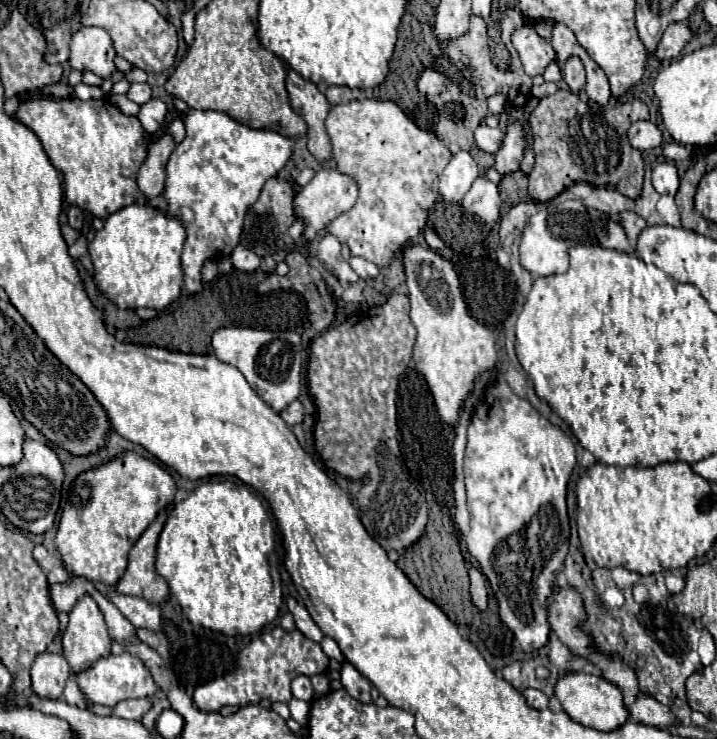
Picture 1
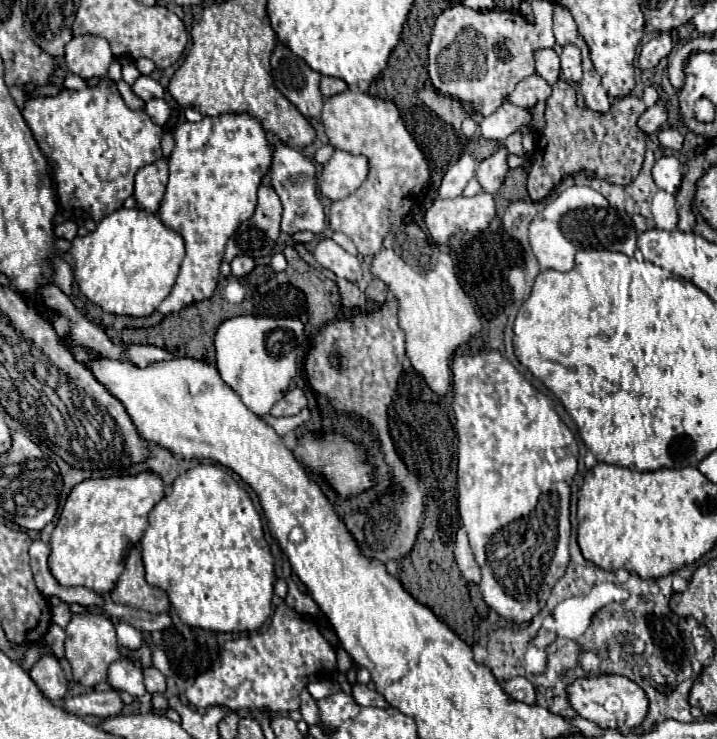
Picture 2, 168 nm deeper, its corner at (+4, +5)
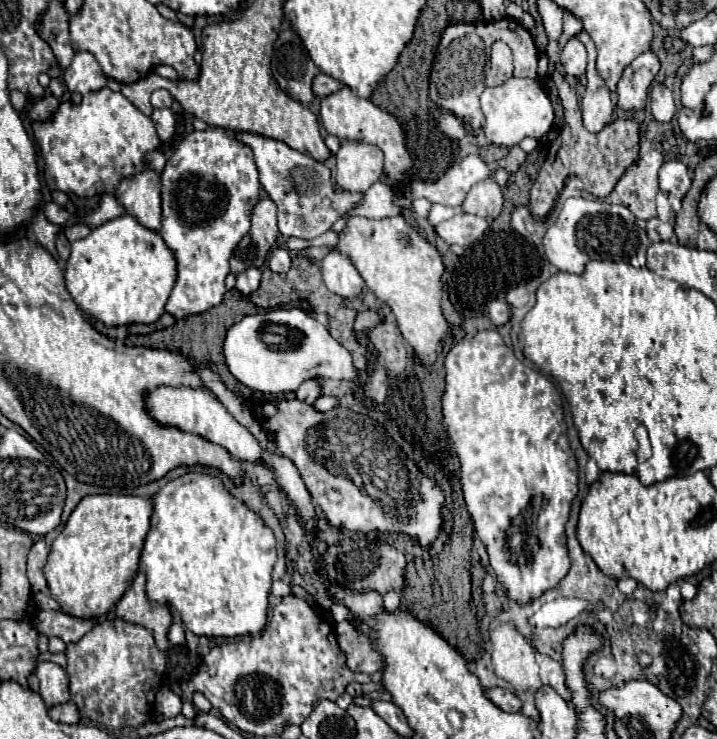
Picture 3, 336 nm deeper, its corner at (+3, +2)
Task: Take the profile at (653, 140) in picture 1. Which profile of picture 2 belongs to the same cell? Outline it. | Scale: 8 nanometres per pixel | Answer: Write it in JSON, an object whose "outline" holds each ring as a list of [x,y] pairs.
{"outline":[[[655,103],[653,107],[649,107],[641,117],[639,117],[639,129],[643,133],[655,133],[659,131],[659,127],[667,121],[667,111],[661,103]]]}

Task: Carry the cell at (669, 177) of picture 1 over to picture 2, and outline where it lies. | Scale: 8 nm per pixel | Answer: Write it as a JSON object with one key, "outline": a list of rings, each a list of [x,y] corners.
{"outline":[[[661,157],[653,167],[653,179],[659,189],[675,195],[683,179],[681,163],[675,157]]]}

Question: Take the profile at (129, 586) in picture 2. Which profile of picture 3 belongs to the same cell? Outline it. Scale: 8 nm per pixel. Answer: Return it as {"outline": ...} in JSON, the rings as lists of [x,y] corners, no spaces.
{"outline":[[[140,570],[130,588],[124,592],[124,596],[120,598],[120,602],[116,604],[116,614],[126,620],[126,622],[132,622],[132,624],[138,624],[138,626],[144,626],[144,628],[150,628],[154,638],[156,638],[156,644],[162,652],[168,650],[170,642],[166,638],[166,632],[168,632],[168,626],[172,624],[172,616],[170,616],[170,608],[166,604],[154,604],[146,598],[146,576],[144,572]]]}

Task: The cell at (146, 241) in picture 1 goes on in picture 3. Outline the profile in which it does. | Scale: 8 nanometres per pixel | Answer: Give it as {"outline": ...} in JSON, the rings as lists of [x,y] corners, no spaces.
{"outline":[[[124,214],[94,228],[86,238],[72,242],[72,252],[66,262],[64,278],[74,302],[106,326],[122,326],[134,322],[152,324],[164,314],[164,304],[174,288],[176,258],[156,230],[146,228],[134,216]]]}

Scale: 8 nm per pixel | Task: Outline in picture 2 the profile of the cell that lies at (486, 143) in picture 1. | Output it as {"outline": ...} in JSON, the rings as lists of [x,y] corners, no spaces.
{"outline":[[[503,103],[495,113],[489,117],[483,117],[481,121],[481,133],[485,139],[505,141],[511,133],[519,133],[531,125],[531,111],[527,107],[519,107],[513,103]]]}

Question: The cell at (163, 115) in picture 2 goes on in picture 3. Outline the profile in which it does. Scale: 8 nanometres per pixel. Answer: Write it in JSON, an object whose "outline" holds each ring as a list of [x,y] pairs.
{"outline":[[[154,108],[150,118],[154,120],[154,126],[156,126],[156,132],[158,132],[160,140],[164,140],[164,142],[170,140],[170,136],[174,134],[174,124],[176,124],[172,110],[168,110],[168,108]]]}

